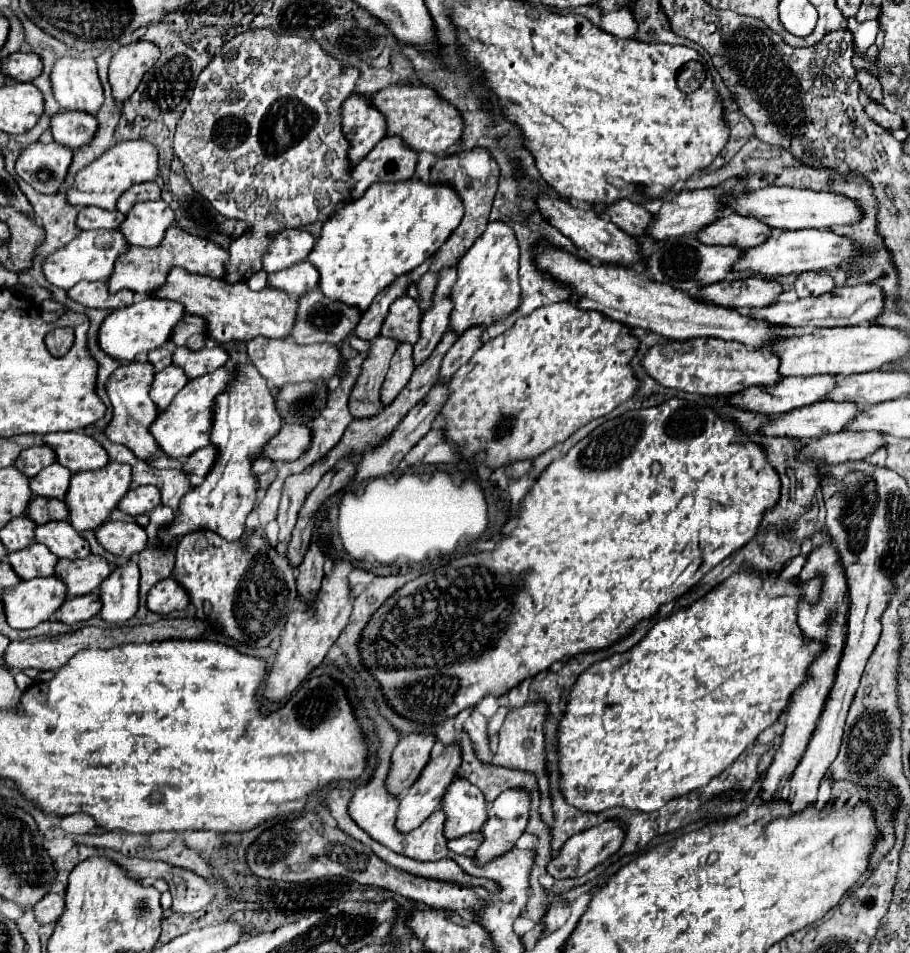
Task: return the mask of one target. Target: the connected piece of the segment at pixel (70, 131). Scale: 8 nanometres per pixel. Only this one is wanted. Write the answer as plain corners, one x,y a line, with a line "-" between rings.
59,110
51,116
51,134
55,142
69,148
87,144
97,132
97,120
81,110

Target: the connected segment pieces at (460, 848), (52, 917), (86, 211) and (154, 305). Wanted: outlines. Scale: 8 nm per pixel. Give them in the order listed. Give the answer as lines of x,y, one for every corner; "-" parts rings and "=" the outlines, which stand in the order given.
465,834
461,838
453,838
449,840
449,850
455,854
463,854
463,856
473,856
477,846
481,844
481,834
=
45,894
45,898
41,898
41,902
37,902
37,906
33,908
33,914
35,914
35,920
39,924
51,924
51,922
57,922
59,920
59,914
63,912
63,896
59,894
=
81,208
77,214
77,228
81,230
99,230
99,228
109,228
115,230
125,216
117,210
99,210
99,208
=
145,298
141,302
133,302
131,306
125,306
121,310
109,312
109,316
103,320
99,328
99,348
123,362
133,362
139,354
145,354
153,348
163,346
171,338
173,326
183,318
183,306
179,302
171,300
159,300
159,298

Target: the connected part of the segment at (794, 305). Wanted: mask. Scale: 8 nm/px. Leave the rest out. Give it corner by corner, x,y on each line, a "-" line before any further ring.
861,284
861,286
843,286
835,288
817,298
799,298
795,302
775,302
763,308
753,308
749,314
755,320
765,320
769,326
821,326
821,328
835,328
835,326
857,326
873,322
883,310
883,292
879,286

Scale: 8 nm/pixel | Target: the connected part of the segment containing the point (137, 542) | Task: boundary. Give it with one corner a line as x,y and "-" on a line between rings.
109,520
105,526
99,526
95,532
97,542
111,554
131,558
133,554
139,554
147,544
145,530
135,522
121,522
121,520

